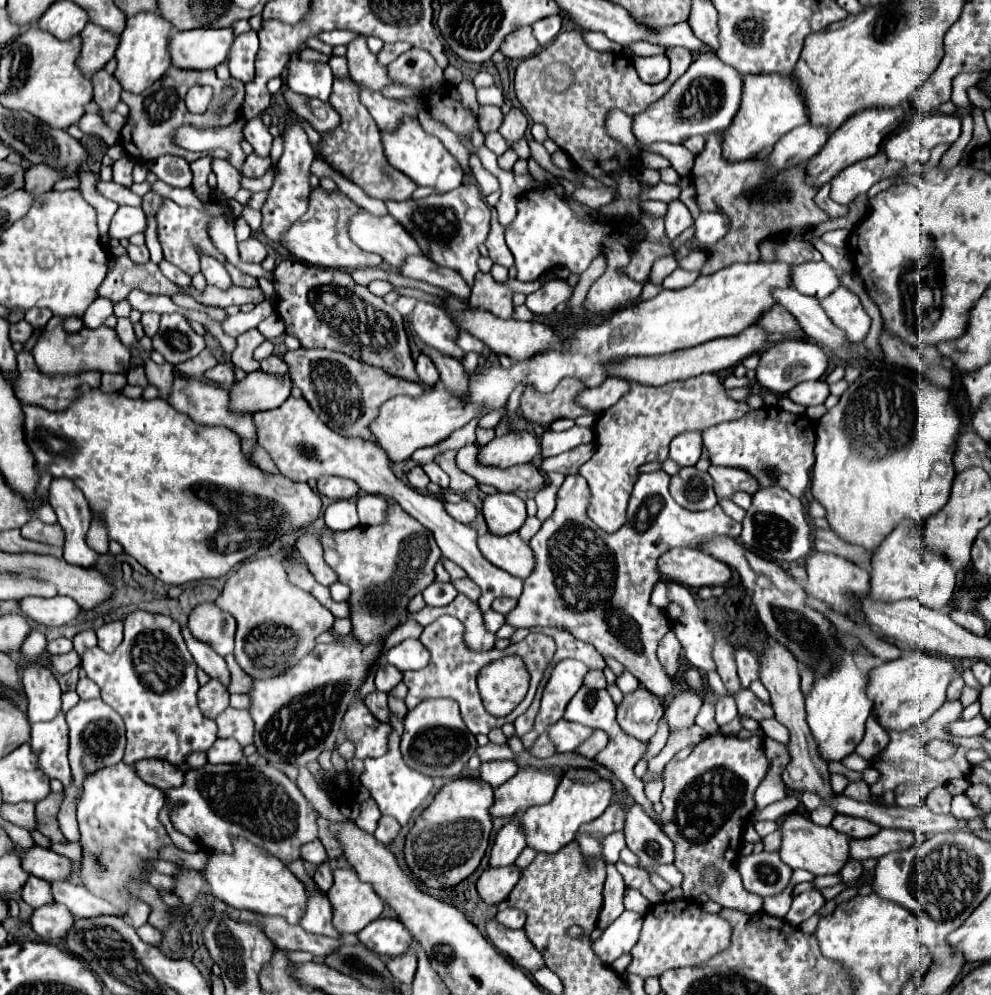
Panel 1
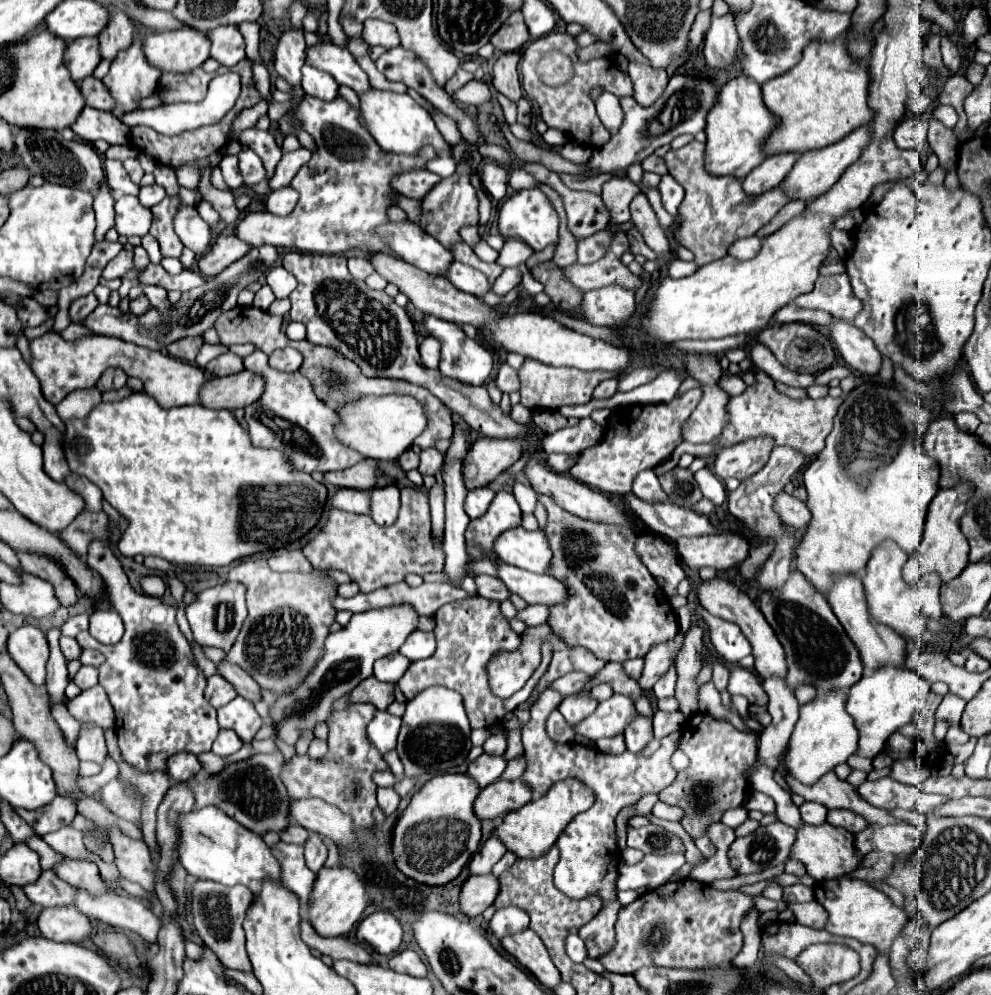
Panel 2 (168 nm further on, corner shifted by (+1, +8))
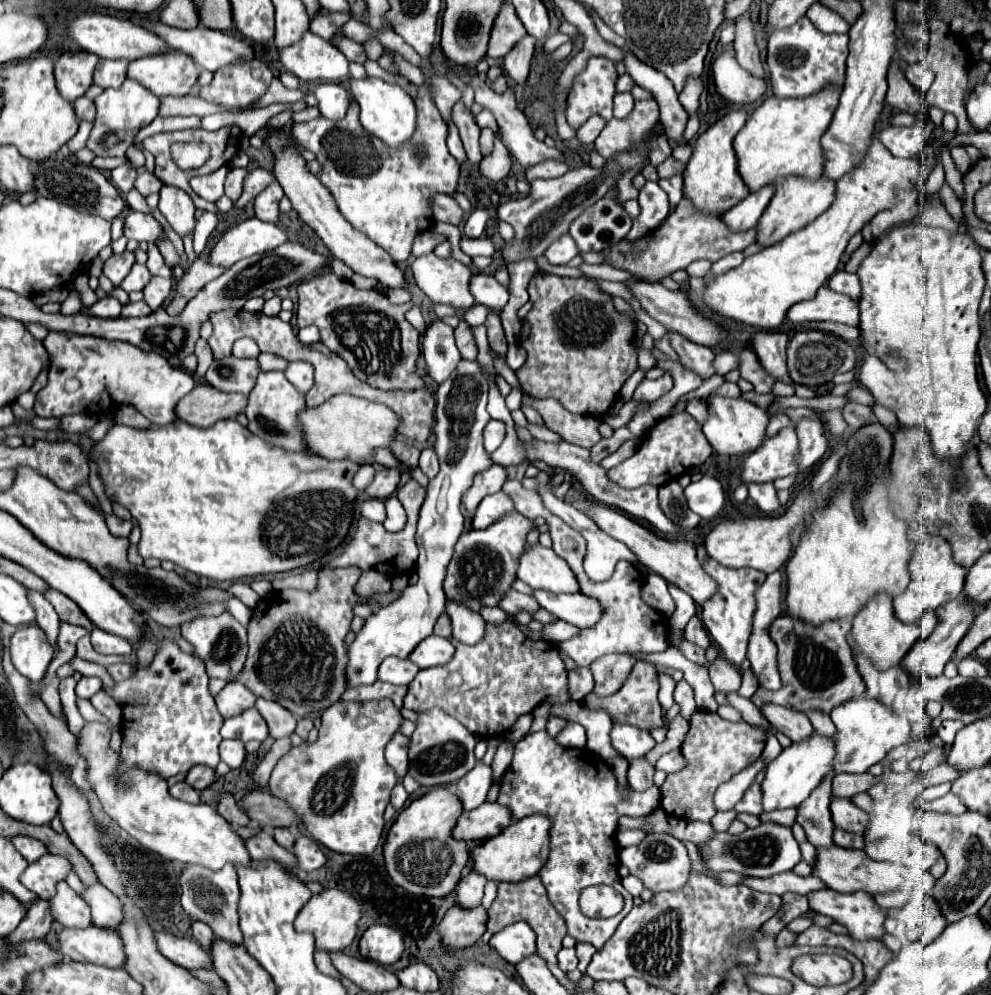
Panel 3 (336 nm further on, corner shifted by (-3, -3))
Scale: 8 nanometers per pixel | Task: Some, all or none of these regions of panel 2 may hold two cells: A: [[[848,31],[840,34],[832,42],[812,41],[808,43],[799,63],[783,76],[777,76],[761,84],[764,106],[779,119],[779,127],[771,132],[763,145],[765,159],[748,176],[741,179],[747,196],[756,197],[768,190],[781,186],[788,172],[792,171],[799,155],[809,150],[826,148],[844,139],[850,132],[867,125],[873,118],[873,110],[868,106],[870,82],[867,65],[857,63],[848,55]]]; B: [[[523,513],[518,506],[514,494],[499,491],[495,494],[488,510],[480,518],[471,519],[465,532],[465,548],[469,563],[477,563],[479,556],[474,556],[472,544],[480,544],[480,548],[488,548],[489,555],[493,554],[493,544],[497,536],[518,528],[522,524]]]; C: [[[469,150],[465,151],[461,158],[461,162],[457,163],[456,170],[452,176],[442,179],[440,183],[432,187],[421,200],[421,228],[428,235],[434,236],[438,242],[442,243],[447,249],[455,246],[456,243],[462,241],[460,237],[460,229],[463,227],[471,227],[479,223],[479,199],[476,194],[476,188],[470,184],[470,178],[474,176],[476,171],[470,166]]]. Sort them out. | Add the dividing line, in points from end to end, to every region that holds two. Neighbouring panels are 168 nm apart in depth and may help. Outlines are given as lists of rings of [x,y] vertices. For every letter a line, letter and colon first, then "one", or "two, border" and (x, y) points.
A: two, border (798, 155), (795, 152), (777, 152), (774, 155), (767, 155), (765, 157)
B: one
C: one

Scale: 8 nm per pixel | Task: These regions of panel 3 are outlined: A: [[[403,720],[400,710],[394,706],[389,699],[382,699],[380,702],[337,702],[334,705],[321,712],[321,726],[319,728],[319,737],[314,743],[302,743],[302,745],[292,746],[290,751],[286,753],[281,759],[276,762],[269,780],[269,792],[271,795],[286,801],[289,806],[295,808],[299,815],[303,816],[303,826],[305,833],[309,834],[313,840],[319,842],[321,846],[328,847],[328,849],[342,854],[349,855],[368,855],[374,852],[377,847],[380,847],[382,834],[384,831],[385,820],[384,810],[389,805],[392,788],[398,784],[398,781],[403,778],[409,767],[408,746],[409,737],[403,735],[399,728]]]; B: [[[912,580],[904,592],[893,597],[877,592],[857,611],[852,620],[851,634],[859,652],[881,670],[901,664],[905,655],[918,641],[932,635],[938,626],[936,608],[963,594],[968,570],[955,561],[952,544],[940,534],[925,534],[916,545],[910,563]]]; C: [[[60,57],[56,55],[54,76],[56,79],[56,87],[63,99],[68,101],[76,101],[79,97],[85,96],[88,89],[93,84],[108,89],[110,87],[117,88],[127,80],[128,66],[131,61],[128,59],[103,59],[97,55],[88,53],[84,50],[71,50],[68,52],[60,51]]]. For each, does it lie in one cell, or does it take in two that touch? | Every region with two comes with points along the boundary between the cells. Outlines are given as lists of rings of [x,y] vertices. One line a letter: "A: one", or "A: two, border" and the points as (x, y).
A: two, border (398, 729), (384, 744), (383, 753), (387, 764), (400, 778)
B: two, border (893, 597), (894, 613), (904, 622), (913, 622), (918, 619), (927, 608), (934, 610)
C: two, border (100, 58), (93, 70), (94, 83)

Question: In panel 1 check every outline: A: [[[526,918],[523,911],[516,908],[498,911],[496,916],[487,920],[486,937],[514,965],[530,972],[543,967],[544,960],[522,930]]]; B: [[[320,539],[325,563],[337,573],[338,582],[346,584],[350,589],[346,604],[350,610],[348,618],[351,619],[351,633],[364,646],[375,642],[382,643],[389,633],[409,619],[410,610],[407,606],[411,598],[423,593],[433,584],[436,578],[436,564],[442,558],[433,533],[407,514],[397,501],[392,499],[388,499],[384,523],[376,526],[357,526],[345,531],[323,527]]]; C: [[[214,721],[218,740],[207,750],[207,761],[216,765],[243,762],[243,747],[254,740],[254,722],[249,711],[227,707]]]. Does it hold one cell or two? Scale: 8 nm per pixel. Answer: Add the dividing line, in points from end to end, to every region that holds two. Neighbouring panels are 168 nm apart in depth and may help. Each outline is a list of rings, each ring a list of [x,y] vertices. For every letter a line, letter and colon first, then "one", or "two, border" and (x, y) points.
A: two, border (494, 916), (506, 927), (521, 929)
B: one
C: two, border (218, 739), (232, 737), (242, 747)

